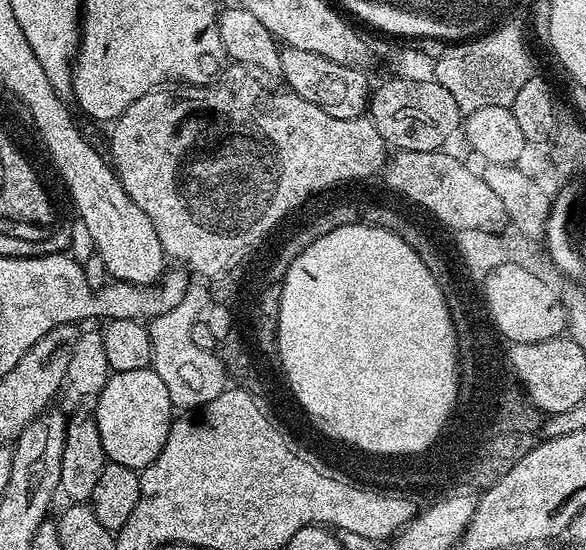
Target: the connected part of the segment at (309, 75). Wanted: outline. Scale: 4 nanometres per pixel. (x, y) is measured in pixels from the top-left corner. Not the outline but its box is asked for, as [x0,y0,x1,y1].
[279,46,370,118]

